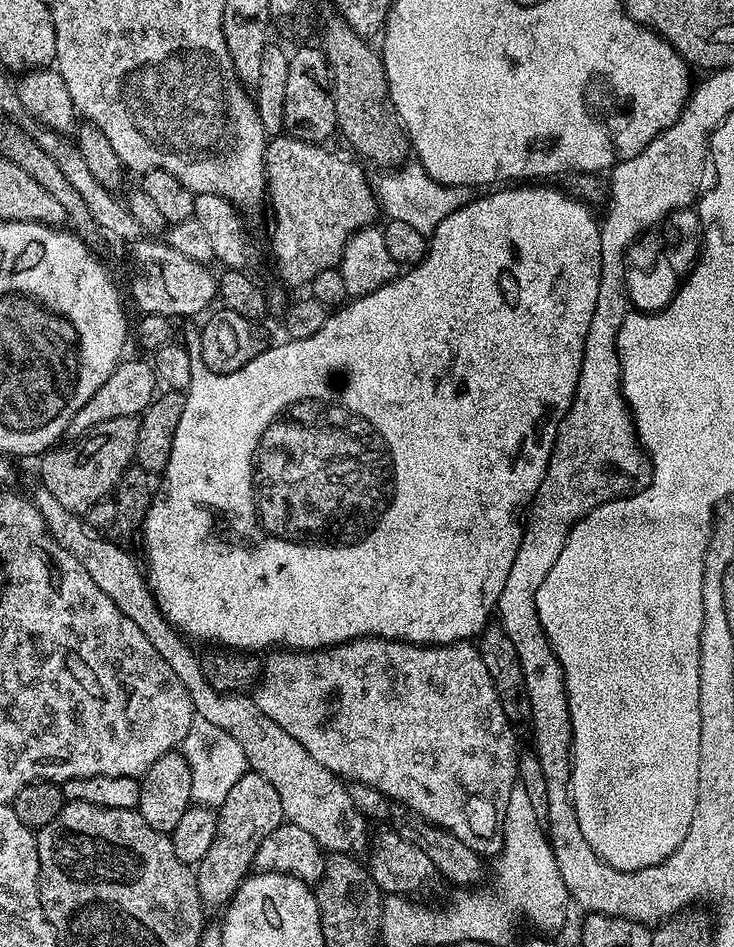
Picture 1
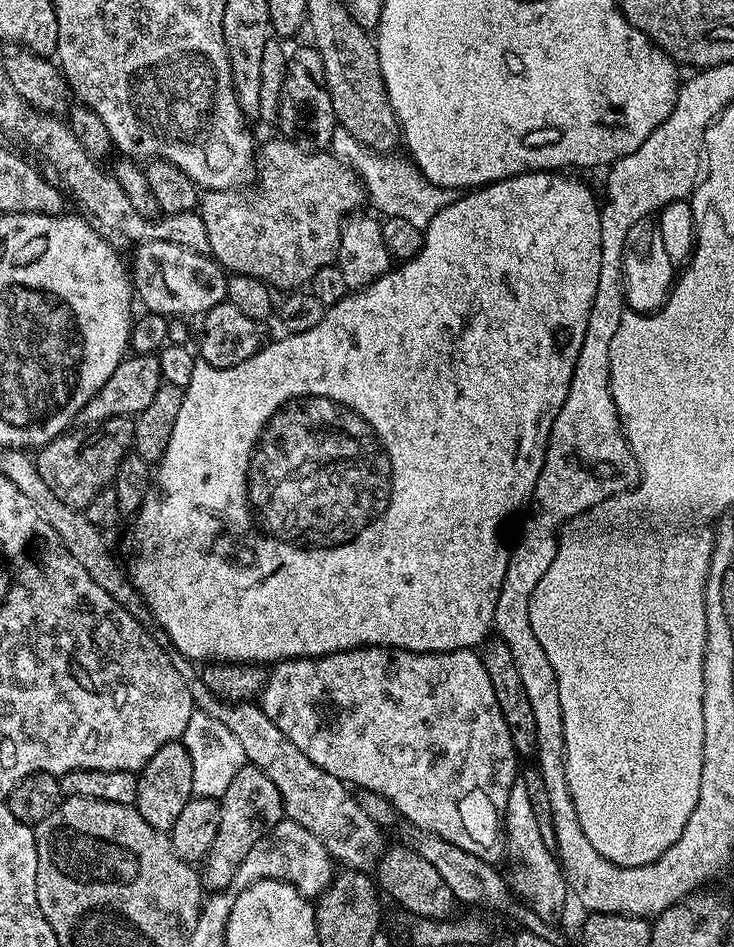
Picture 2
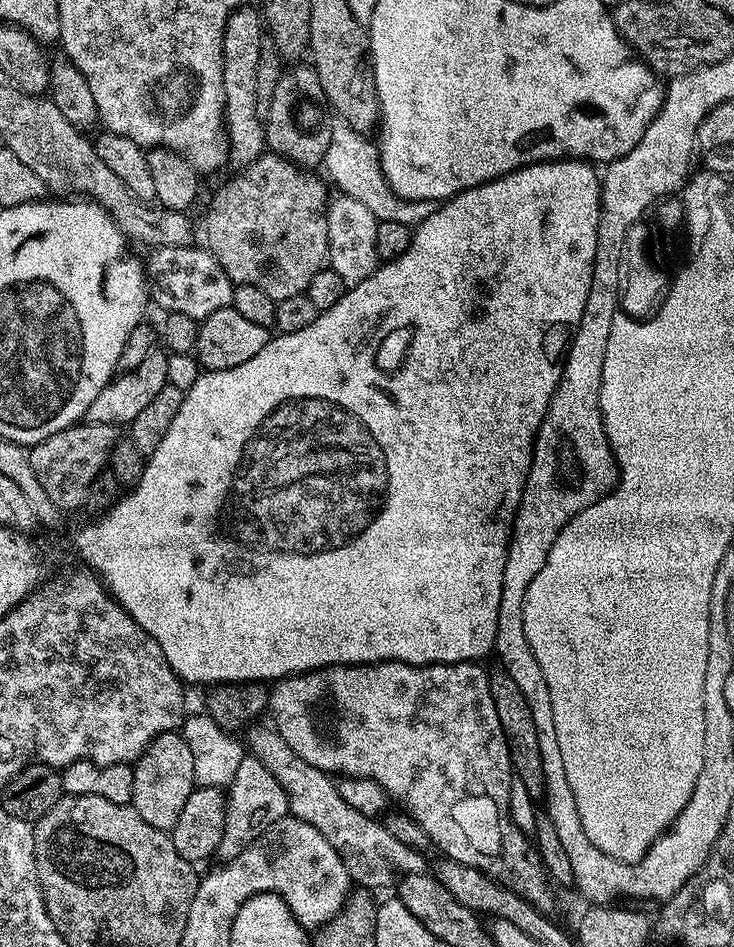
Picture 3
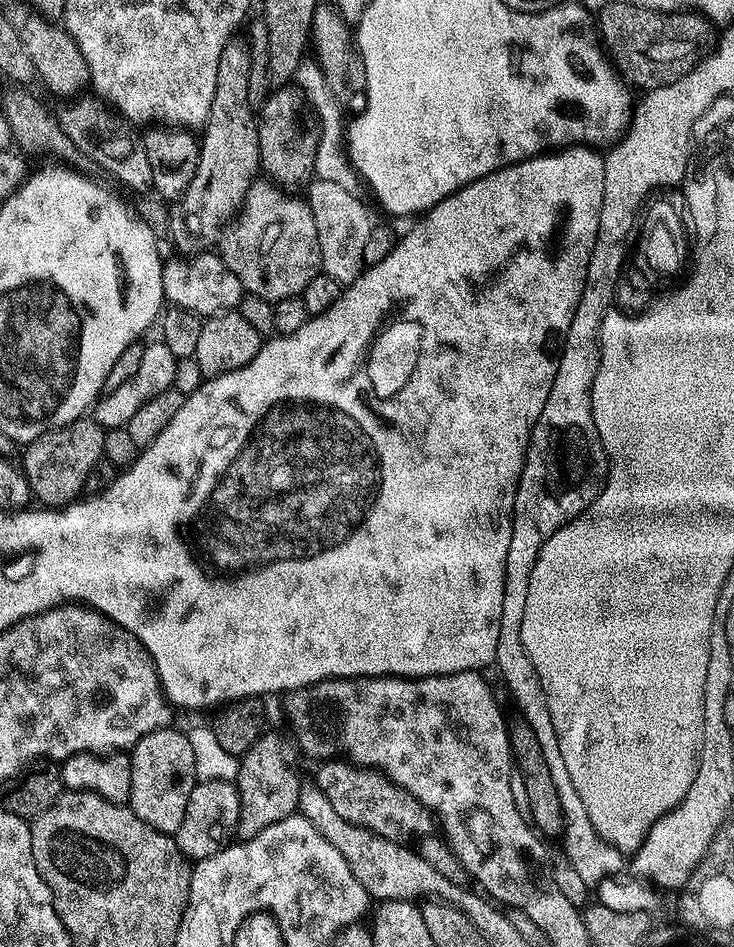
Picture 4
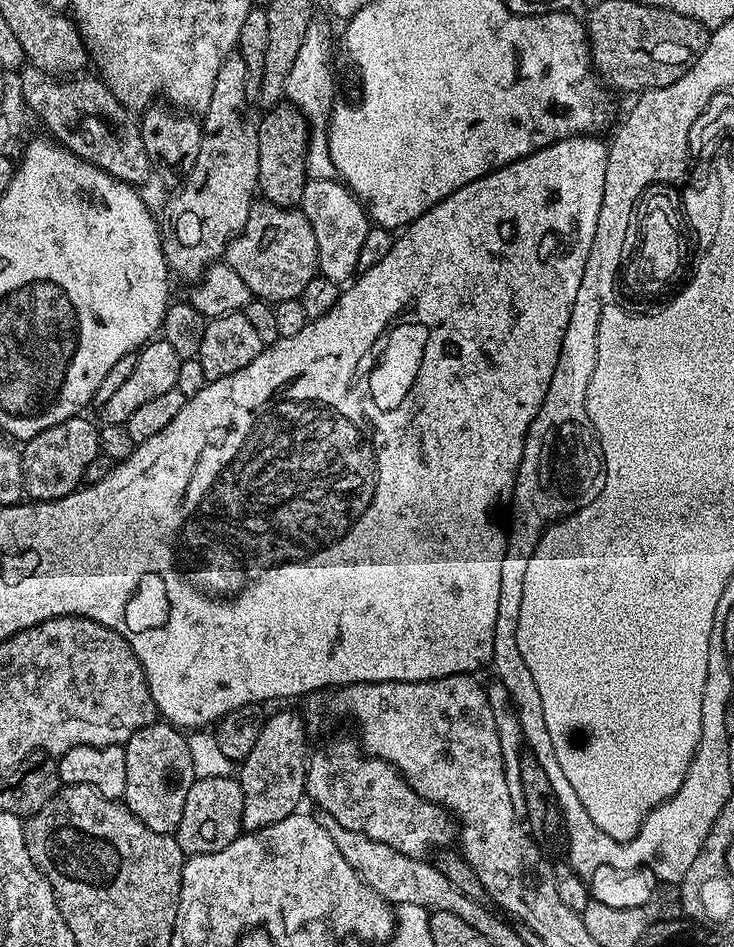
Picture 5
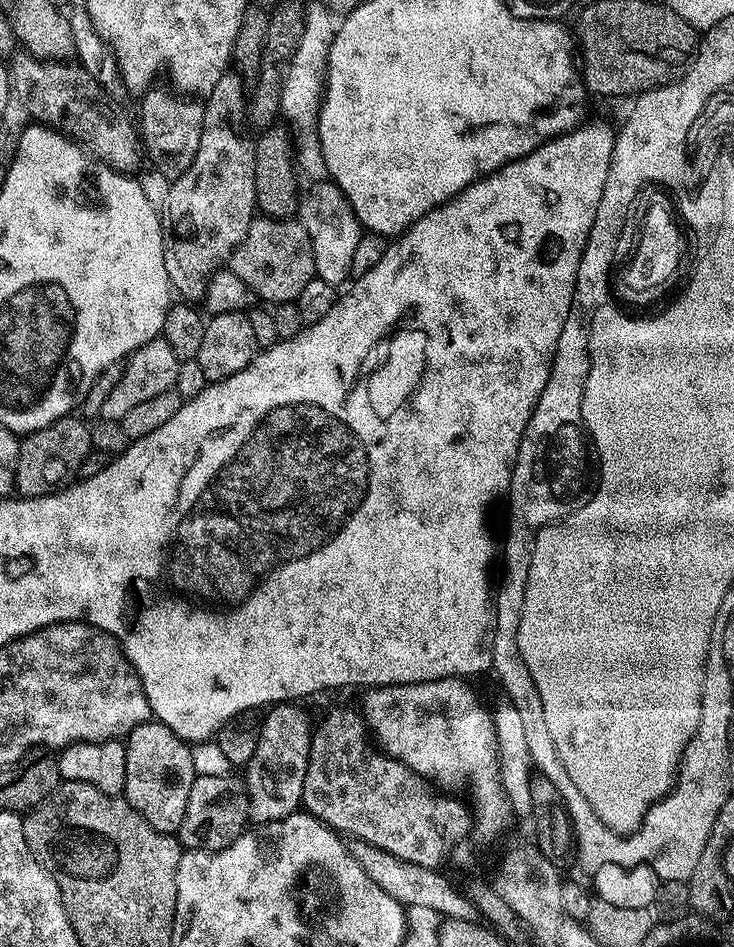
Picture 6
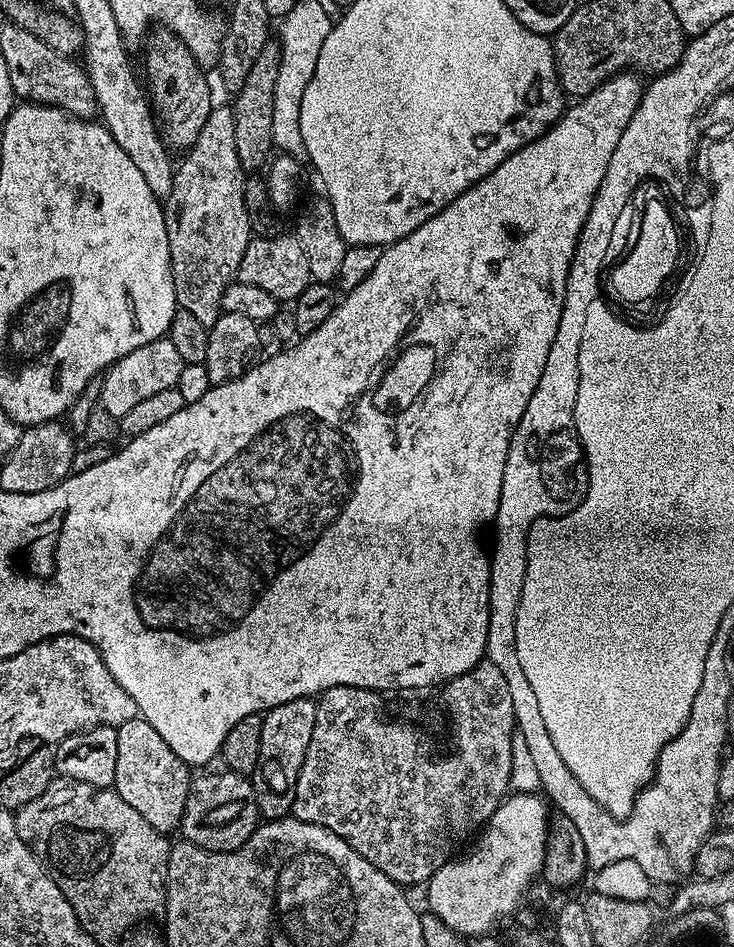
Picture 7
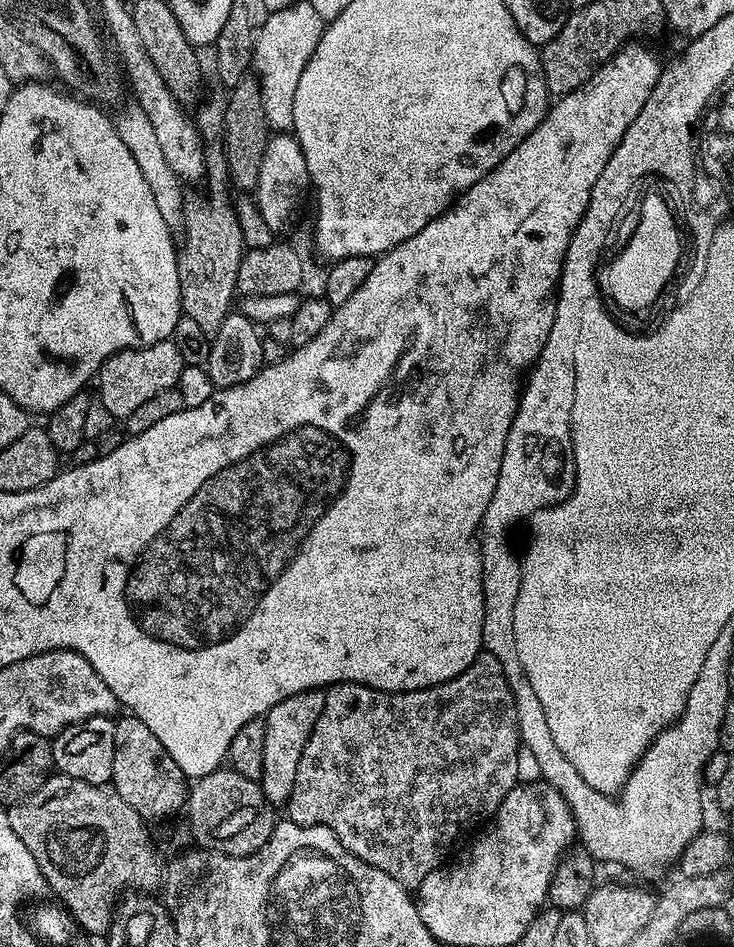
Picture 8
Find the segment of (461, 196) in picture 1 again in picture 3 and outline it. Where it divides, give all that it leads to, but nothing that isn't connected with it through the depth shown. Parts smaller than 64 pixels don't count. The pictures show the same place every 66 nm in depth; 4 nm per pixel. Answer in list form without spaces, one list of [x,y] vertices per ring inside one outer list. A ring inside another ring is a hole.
[[[331,123],[330,142],[327,143],[326,154],[322,161],[323,168],[326,168],[331,180],[343,195],[360,202],[366,210],[374,214],[378,222],[401,222],[402,225],[416,227],[435,211],[435,201],[404,200],[393,194],[380,166],[379,147],[373,141],[370,143],[367,140],[363,133],[355,131],[349,124]]]

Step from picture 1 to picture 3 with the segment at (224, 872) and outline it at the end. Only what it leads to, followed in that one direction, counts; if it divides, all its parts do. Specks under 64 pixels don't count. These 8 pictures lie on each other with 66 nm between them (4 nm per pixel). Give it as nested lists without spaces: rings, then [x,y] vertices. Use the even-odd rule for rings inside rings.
[[[251,754],[245,755],[244,761],[238,766],[238,774],[234,774],[232,783],[226,789],[226,799],[228,802],[226,806],[226,830],[222,834],[218,853],[219,859],[224,862],[242,854],[242,850],[246,850],[246,846],[253,844],[267,828],[274,826],[274,822],[289,815],[286,790],[282,790],[278,778],[274,778],[274,774],[270,774],[270,770],[266,770],[266,766],[262,766],[262,762],[258,762],[258,758]]]

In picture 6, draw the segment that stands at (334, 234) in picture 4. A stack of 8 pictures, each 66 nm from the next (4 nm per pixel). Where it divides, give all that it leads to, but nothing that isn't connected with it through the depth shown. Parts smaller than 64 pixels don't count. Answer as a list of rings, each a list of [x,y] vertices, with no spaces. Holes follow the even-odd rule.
[[[325,178],[308,185],[308,193],[299,197],[296,216],[310,238],[316,267],[315,279],[340,286],[344,279],[349,279],[350,262],[354,262],[354,249],[358,247],[362,235],[362,222],[348,205],[347,197],[331,179]]]

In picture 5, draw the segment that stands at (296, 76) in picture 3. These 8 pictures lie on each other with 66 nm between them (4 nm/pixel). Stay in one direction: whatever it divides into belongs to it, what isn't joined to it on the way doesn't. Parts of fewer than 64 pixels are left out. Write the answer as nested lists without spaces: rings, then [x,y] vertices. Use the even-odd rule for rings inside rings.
[[[281,102],[271,109],[267,114],[268,117],[264,121],[259,121],[256,129],[256,137],[258,138],[258,174],[260,182],[259,191],[264,192],[263,199],[270,204],[277,204],[279,208],[290,208],[299,205],[302,194],[304,193],[304,185],[308,173],[308,144],[310,135],[308,128],[304,125],[304,120],[299,111],[291,103]]]

